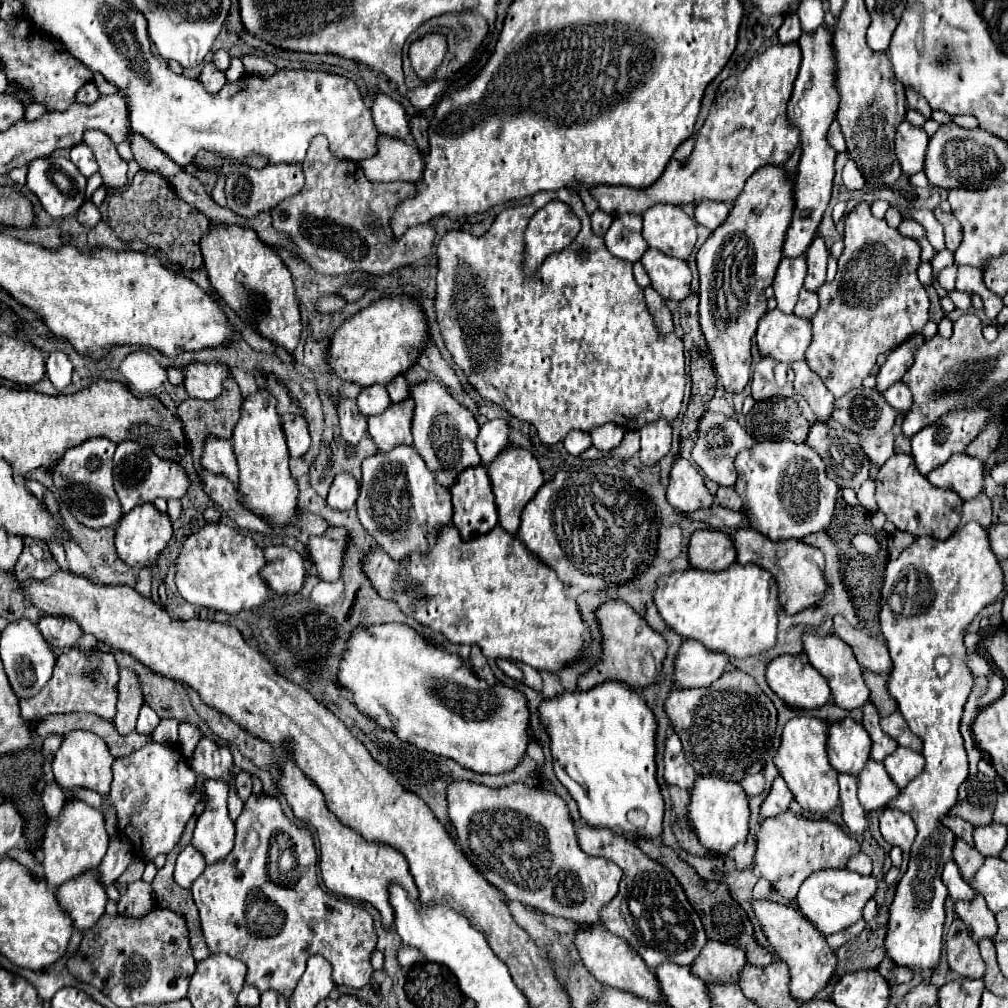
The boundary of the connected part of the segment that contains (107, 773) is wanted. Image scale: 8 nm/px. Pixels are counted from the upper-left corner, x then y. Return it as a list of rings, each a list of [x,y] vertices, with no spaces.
[[[69,732],[55,754],[53,778],[67,792],[73,792],[77,788],[87,788],[101,796],[107,796],[113,782],[111,764],[113,764],[113,756],[107,744],[99,736],[95,736],[93,732]]]

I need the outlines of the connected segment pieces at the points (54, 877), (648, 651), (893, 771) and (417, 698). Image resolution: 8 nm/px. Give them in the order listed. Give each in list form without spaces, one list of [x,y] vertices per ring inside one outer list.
[[[71,800],[65,804],[63,814],[57,820],[49,820],[45,828],[45,836],[41,840],[41,854],[43,854],[43,868],[47,876],[47,884],[59,888],[63,882],[77,878],[87,870],[95,870],[109,844],[109,834],[105,830],[105,818],[99,810],[91,808],[83,800]]]
[[[607,600],[595,610],[595,618],[601,630],[601,660],[597,666],[579,676],[579,690],[591,690],[605,680],[621,680],[639,690],[657,680],[661,662],[667,654],[667,644],[659,632],[655,632],[625,600]]]
[[[899,746],[883,762],[885,762],[889,776],[893,778],[893,782],[899,788],[905,788],[915,776],[919,776],[919,772],[923,770],[923,764],[925,764],[921,752],[915,752],[911,748],[903,748],[903,746]]]
[[[405,624],[357,626],[339,660],[339,684],[347,688],[361,714],[371,716],[381,728],[395,732],[399,740],[413,744],[419,750],[451,758],[473,772],[507,772],[525,756],[531,738],[525,696],[503,684],[489,686],[485,680],[477,678],[457,654],[429,646],[421,634]]]

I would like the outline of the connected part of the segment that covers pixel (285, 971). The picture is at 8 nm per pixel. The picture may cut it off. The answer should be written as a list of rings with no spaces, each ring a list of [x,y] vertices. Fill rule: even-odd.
[[[265,794],[251,796],[245,802],[235,828],[235,848],[229,856],[219,864],[207,866],[191,886],[211,954],[229,954],[231,958],[245,962],[247,984],[255,986],[259,992],[277,990],[285,998],[293,994],[301,974],[305,972],[305,962],[313,954],[321,954],[331,962],[333,982],[337,986],[363,988],[373,972],[369,958],[377,944],[373,916],[363,906],[339,900],[319,884],[317,850],[311,832],[291,824],[283,816],[279,800]]]

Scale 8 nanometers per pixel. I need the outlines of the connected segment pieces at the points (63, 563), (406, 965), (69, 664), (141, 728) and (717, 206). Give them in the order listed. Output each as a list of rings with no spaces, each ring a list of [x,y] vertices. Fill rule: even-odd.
[[[55,540],[47,542],[47,546],[49,546],[51,554],[57,558],[57,564],[61,566],[61,570],[67,570],[67,560],[65,560],[65,550],[63,550],[63,546],[61,546],[59,542],[55,542]]]
[[[401,946],[399,952],[397,952],[397,960],[401,964],[403,970],[409,970],[413,964],[421,962],[423,960],[423,954],[417,952],[417,948],[407,948],[407,946]]]
[[[69,648],[65,650],[53,670],[53,678],[49,684],[33,698],[21,700],[21,714],[25,720],[43,720],[49,714],[69,714],[69,712],[93,712],[101,716],[103,720],[115,718],[115,702],[117,702],[117,682],[119,682],[119,666],[115,656],[103,654],[95,648],[83,650],[83,648]],[[99,658],[105,658],[105,662],[99,662]],[[97,668],[107,668],[107,674],[97,672]]]
[[[143,704],[143,708],[141,708],[141,714],[139,714],[139,720],[137,720],[137,732],[139,734],[145,734],[145,736],[149,736],[153,730],[155,730],[155,726],[159,724],[159,716],[155,716],[155,712],[151,712],[151,708],[147,708],[147,704]]]
[[[701,202],[695,206],[695,220],[705,228],[717,228],[729,214],[729,206],[723,202]]]

